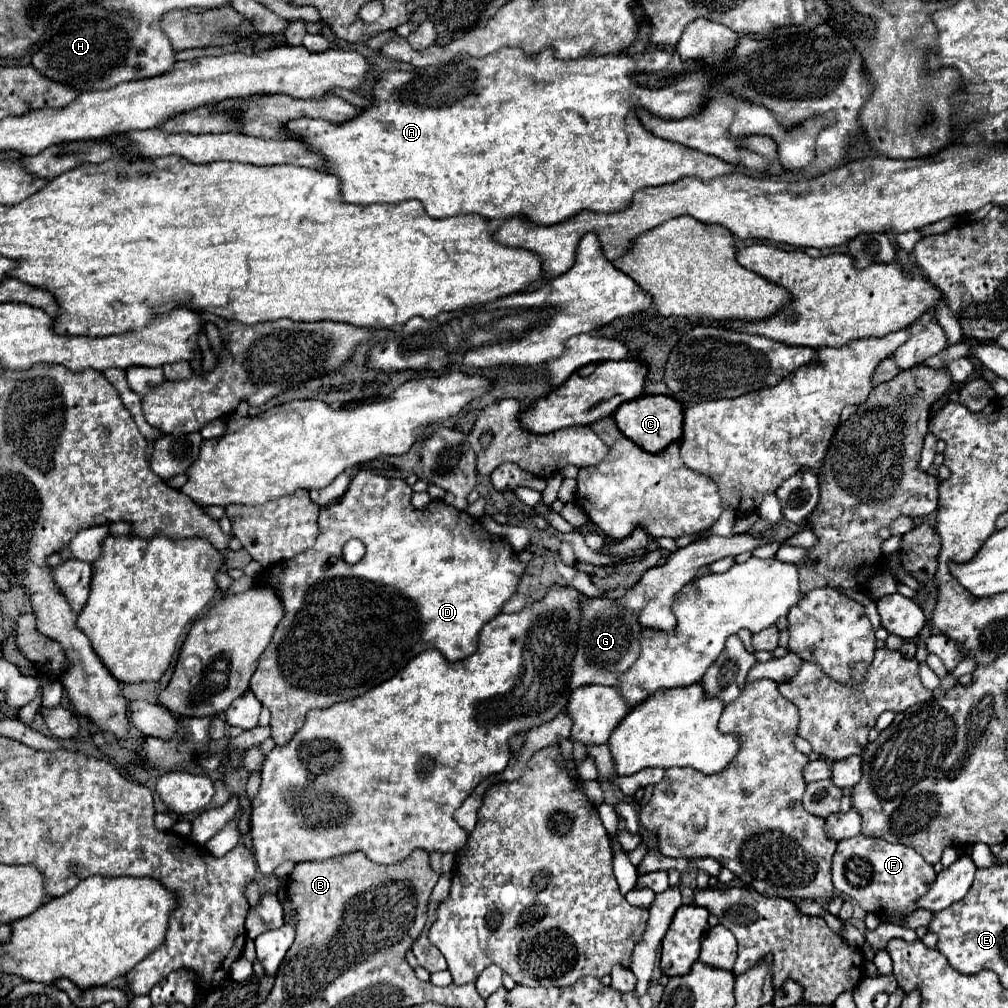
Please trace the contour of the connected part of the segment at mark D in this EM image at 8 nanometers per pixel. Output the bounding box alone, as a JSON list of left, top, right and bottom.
[250,469,526,745]

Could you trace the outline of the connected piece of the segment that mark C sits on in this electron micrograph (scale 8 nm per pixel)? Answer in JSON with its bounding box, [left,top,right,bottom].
[612,395,684,453]

